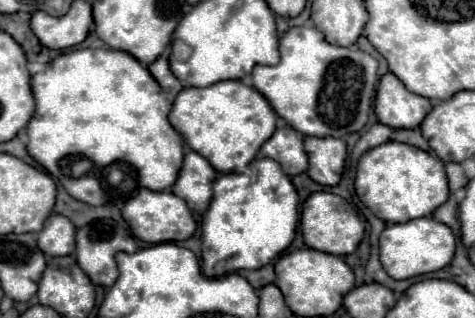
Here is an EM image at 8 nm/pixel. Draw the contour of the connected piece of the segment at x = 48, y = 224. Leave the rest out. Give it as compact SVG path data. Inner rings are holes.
M52 213L44 221L44 229L38 235L38 247L48 257L72 255L74 253L74 233L76 233L76 227L72 225L68 217Z

